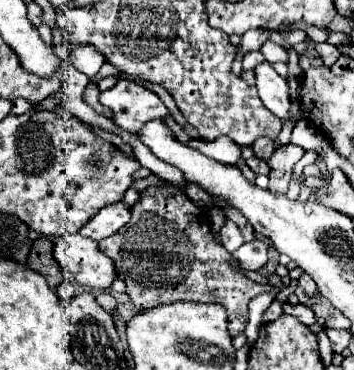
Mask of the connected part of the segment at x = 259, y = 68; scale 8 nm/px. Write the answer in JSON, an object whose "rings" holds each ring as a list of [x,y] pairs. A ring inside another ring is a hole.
{"rings":[[[265,60],[255,66],[255,80],[259,98],[263,104],[281,120],[289,118],[289,88],[287,82],[273,70],[273,66]]]}

